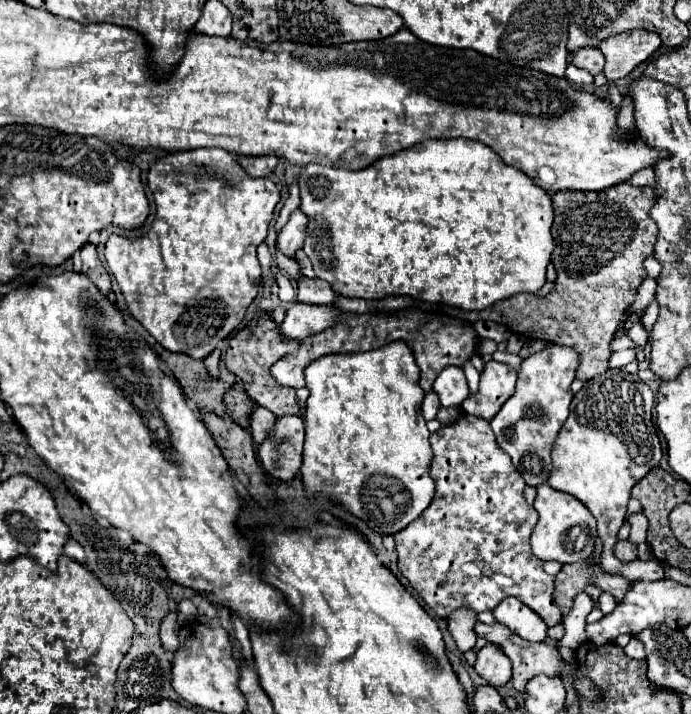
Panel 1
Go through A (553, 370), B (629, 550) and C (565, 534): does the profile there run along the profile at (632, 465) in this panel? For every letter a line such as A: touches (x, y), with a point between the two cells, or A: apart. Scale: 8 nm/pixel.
A: touches (557, 438)
B: touches (617, 557)
C: touches (579, 501)

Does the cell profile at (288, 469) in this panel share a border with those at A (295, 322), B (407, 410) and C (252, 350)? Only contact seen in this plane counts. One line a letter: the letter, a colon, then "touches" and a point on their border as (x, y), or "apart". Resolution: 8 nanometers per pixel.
A: apart
B: touches (302, 446)
C: touches (288, 414)

